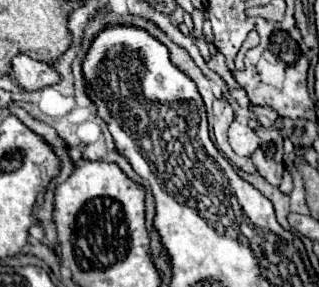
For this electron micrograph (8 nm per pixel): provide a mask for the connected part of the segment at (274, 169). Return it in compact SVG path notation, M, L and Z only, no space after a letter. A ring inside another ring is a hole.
M257 128L257 136L261 138L261 146L253 152L251 160L257 172L273 186L281 184L283 176L283 136L275 128Z

